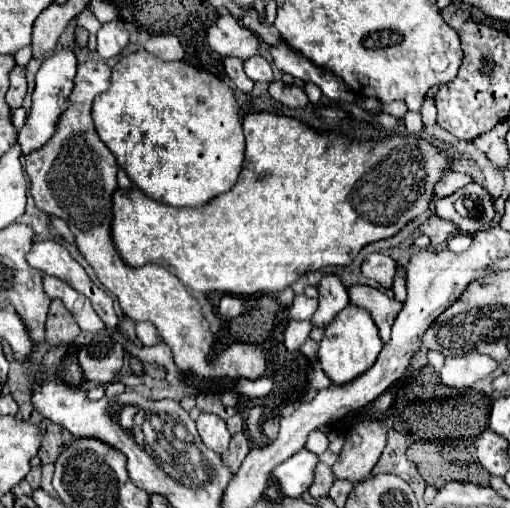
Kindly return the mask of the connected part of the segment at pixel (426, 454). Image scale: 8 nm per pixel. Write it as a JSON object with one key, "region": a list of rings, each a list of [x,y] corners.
{"region":[[[472,440],[458,442],[416,442],[406,450],[406,456],[418,466],[420,476],[434,488],[442,488],[444,484],[456,482],[472,482],[478,486],[490,486],[490,474],[476,460],[476,446]]]}

